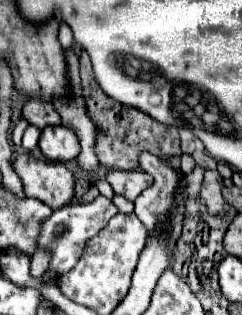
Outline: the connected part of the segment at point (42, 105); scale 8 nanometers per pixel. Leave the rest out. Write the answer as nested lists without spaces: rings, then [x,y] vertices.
[[[28,99],[28,103],[22,109],[22,117],[40,129],[46,125],[54,125],[54,111],[50,109],[50,103],[40,101],[40,99]]]

